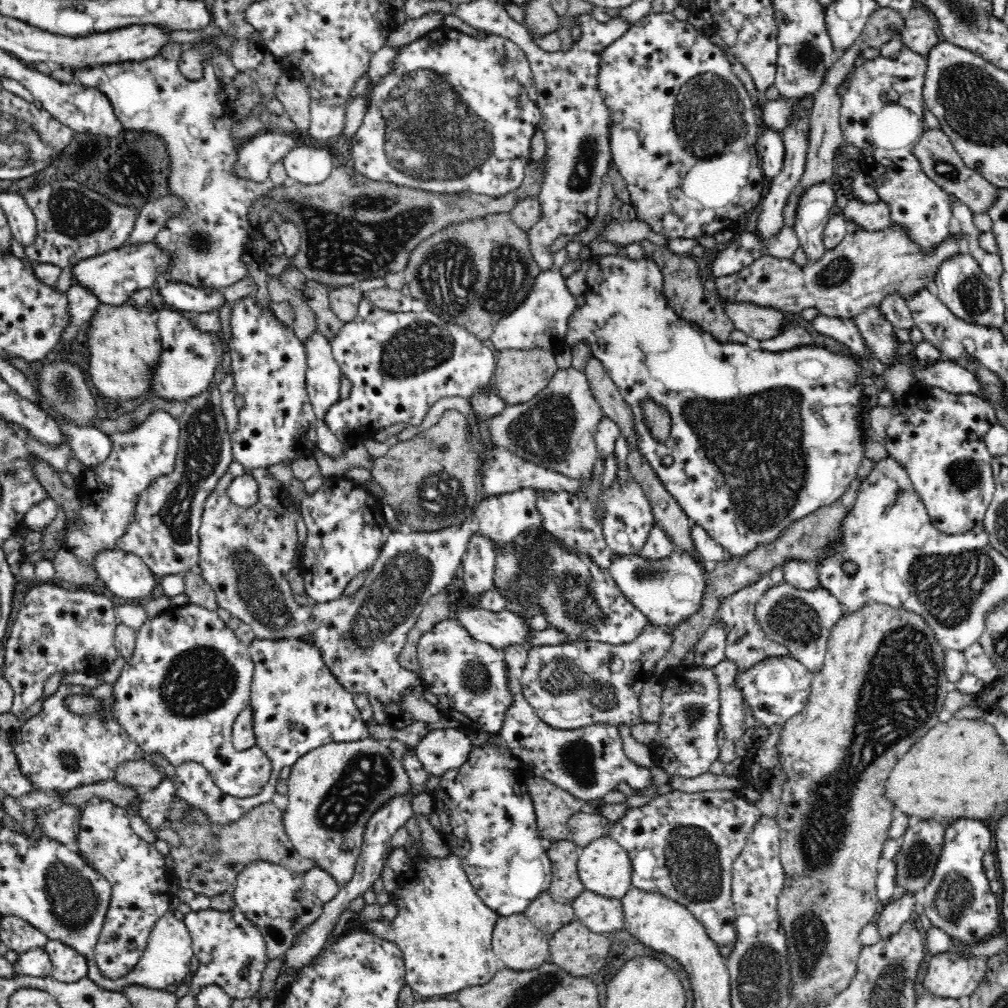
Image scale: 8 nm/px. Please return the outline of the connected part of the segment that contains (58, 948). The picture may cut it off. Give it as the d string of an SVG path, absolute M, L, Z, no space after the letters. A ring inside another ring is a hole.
M49 940L45 951L51 960L51 977L60 982L76 982L87 976L87 962L80 953L57 940Z

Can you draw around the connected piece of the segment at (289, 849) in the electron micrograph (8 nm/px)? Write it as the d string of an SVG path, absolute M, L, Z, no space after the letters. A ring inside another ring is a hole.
M176 797L169 810L169 826L182 840L182 846L170 848L169 855L175 862L173 875L179 879L179 886L190 888L196 895L211 898L228 892L230 886L235 884L238 874L249 863L256 861L286 867L292 874L305 873L316 866L313 861L300 856L294 849L284 829L283 811L272 803L258 806L243 818L225 825L184 825L180 819L186 808L187 803Z

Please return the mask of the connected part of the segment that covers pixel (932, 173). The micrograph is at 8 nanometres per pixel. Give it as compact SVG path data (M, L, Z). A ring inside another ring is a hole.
M926 126L912 146L912 155L920 161L922 172L926 173L930 180L942 187L948 194L960 199L974 213L984 213L992 206L998 187L984 179L978 171L966 167L966 163L959 157L952 141L941 128Z

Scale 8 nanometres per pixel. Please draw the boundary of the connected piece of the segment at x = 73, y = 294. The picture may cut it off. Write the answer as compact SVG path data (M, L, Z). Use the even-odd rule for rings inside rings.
M75 280L67 294L68 301L70 302L72 322L70 322L70 326L66 328L66 332L64 332L64 336L61 338L62 344L72 342L78 332L80 332L80 326L85 322L88 323L90 318L96 314L96 309L102 306L98 296L92 294L86 287L80 285L79 282L75 282Z

